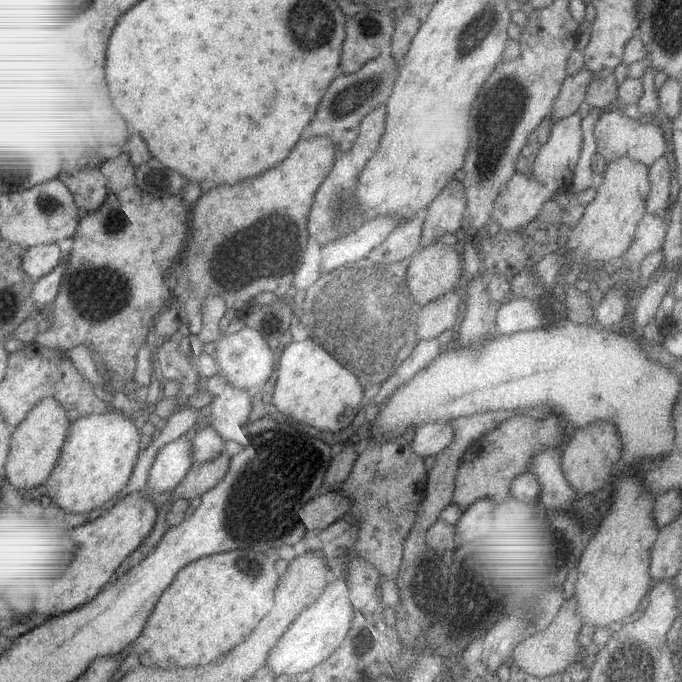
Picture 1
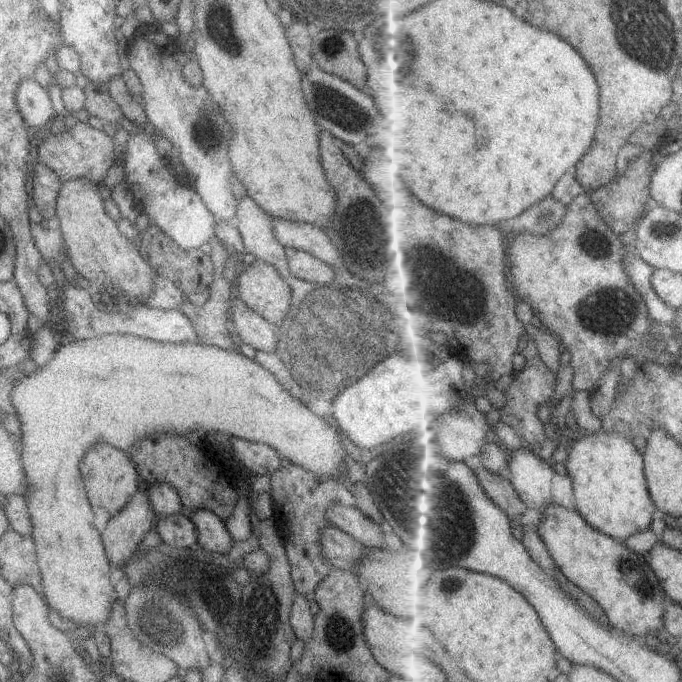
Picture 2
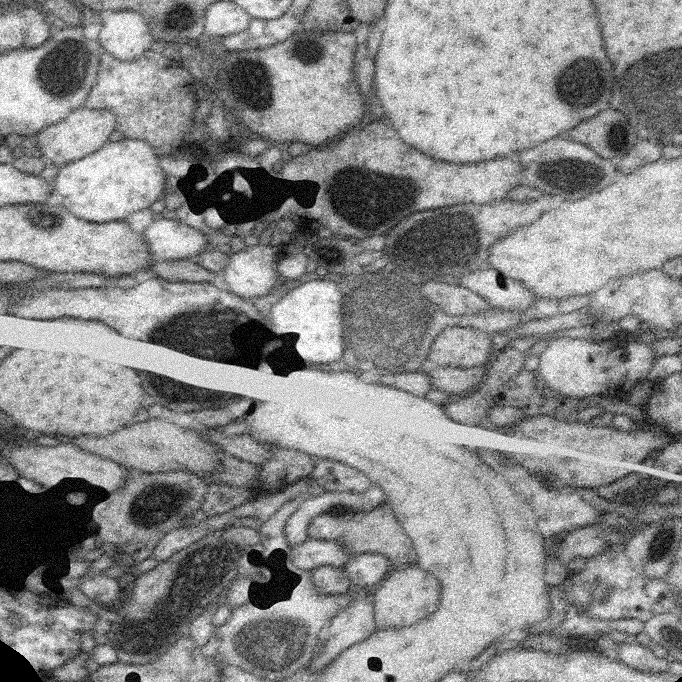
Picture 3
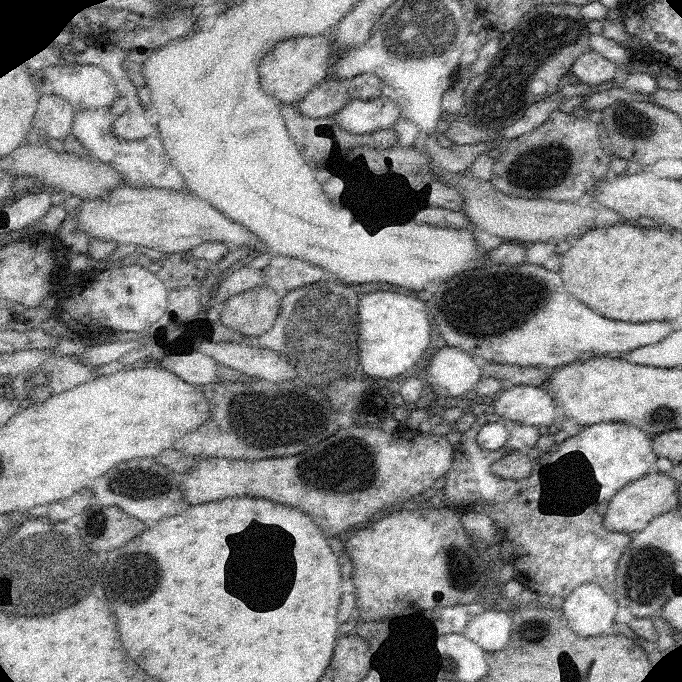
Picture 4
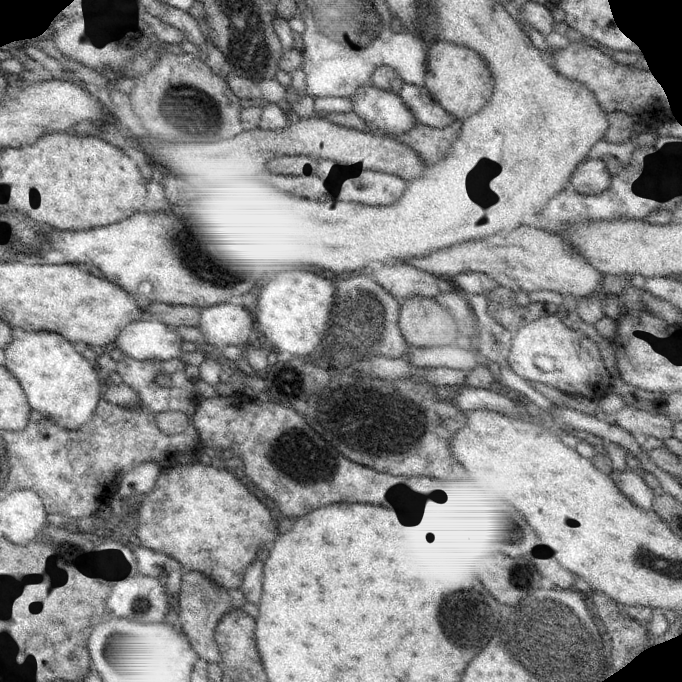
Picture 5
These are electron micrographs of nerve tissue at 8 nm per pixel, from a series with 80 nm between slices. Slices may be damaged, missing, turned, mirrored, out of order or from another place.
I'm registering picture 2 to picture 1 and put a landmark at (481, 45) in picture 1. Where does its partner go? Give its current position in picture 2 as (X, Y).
(227, 62)

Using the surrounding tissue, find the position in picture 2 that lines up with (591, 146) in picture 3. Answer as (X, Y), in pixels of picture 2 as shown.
(336, 70)

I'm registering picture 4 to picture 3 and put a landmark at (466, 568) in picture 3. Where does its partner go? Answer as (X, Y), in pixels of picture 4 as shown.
(234, 104)

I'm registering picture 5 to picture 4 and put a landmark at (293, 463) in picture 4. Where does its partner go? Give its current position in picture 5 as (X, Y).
(342, 462)

